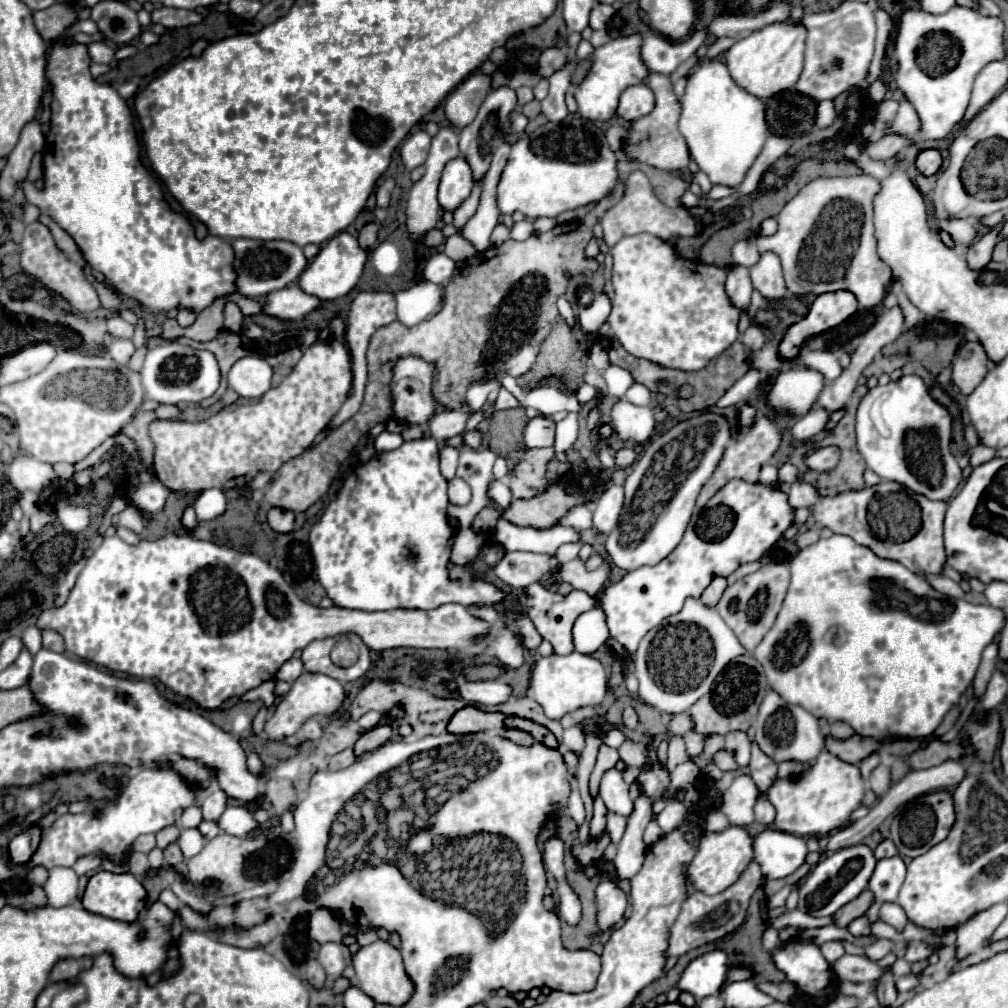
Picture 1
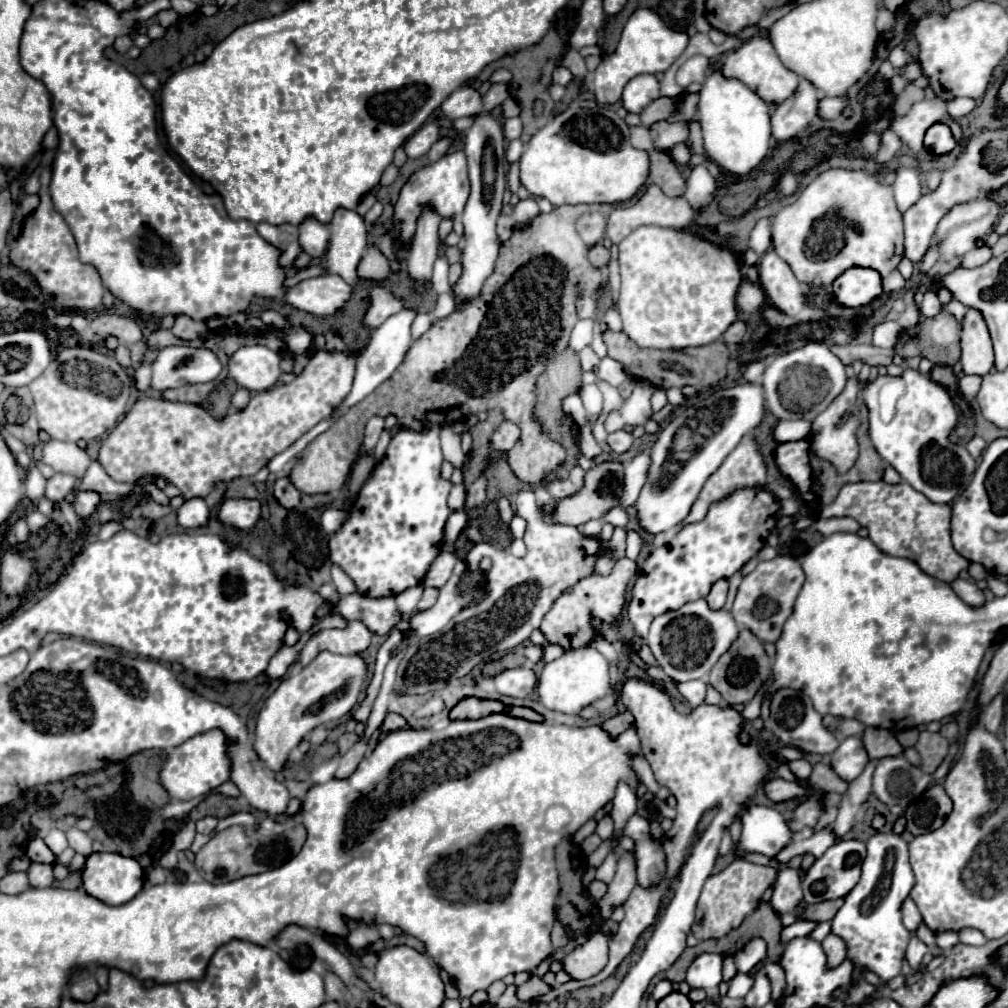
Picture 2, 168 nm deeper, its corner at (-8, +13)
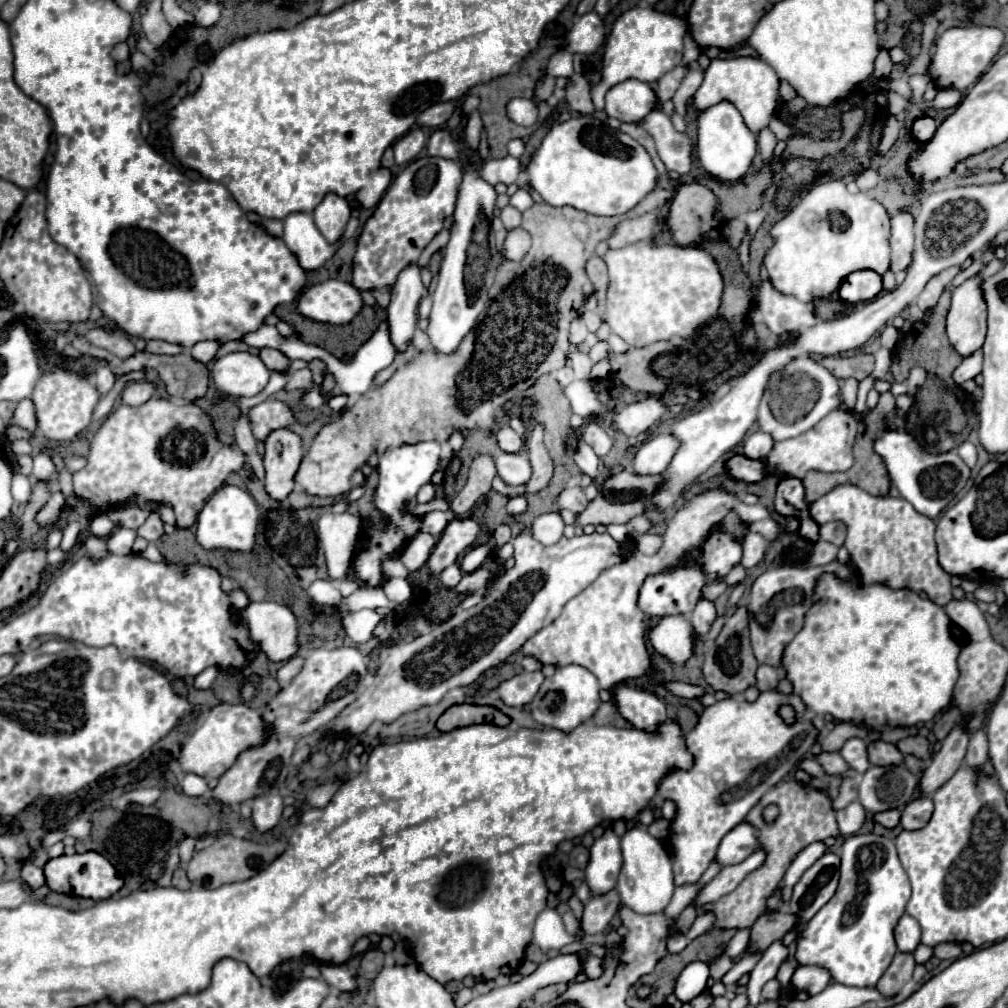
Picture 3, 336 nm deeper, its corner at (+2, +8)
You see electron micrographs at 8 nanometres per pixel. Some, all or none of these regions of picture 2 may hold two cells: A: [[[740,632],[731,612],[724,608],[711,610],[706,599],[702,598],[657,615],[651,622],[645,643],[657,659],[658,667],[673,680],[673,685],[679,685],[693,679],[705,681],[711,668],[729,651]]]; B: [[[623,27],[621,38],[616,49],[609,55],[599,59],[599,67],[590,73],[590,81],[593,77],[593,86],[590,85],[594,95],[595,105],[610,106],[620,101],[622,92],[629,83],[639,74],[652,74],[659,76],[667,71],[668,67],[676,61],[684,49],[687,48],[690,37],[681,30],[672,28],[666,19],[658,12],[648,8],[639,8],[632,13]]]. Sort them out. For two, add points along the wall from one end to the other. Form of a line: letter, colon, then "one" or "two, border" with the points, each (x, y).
A: one
B: one

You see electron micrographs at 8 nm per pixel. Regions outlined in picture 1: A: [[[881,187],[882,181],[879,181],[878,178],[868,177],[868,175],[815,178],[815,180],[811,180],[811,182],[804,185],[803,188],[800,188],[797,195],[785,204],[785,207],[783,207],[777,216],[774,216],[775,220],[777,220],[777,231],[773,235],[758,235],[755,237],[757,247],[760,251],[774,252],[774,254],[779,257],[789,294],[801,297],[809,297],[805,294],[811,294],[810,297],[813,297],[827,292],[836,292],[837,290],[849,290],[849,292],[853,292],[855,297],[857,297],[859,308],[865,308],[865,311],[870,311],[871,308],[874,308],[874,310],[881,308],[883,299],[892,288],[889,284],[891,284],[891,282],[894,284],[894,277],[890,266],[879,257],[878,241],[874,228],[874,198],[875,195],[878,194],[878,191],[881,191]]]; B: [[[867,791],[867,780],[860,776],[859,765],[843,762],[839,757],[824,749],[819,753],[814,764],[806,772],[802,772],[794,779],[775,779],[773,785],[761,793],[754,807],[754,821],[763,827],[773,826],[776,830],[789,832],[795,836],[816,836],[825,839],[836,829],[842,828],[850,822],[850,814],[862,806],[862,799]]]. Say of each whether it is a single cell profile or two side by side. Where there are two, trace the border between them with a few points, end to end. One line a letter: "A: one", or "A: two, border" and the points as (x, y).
A: one
B: two, border (764, 793), (776, 812), (771, 822), (772, 825)

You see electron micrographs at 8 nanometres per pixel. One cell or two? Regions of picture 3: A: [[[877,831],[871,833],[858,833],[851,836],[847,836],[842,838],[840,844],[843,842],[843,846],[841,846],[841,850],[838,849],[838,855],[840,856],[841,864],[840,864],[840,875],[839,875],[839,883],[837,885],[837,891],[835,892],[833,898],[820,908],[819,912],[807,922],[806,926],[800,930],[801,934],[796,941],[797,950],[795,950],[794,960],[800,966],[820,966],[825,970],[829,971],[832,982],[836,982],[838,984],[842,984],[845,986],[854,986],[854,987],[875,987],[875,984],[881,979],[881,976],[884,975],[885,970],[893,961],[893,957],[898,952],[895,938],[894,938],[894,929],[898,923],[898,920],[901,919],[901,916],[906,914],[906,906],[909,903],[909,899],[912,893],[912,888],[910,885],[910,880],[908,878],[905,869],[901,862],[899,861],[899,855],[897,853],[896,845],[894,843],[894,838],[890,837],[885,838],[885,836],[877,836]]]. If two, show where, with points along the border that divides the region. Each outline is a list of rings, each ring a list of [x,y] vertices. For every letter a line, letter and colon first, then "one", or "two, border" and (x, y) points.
A: one

